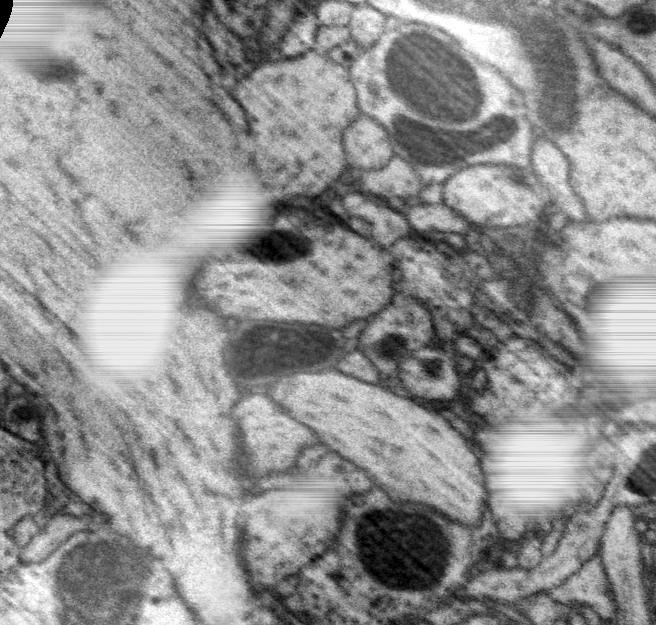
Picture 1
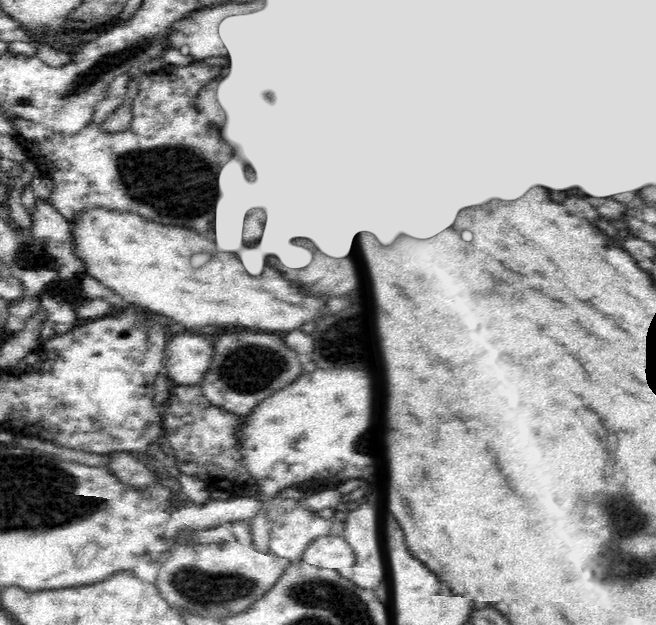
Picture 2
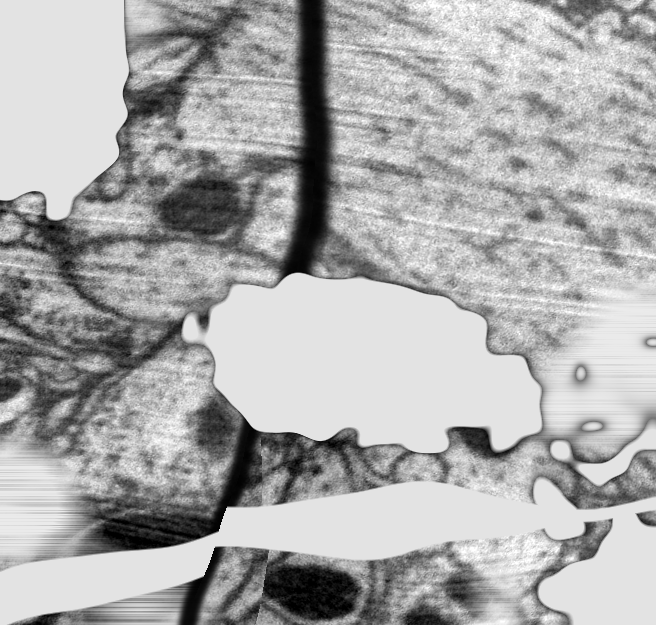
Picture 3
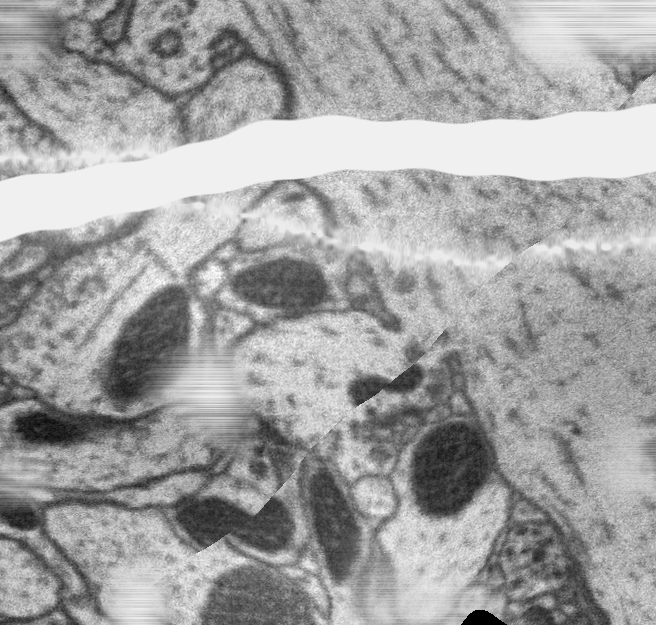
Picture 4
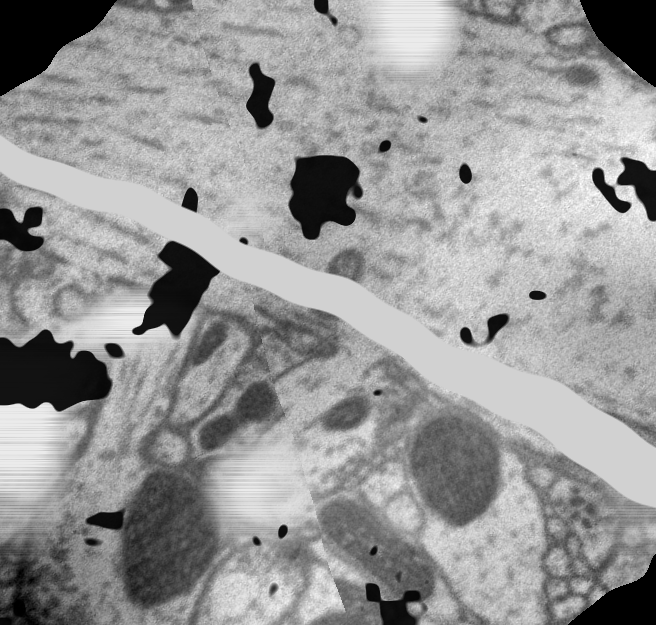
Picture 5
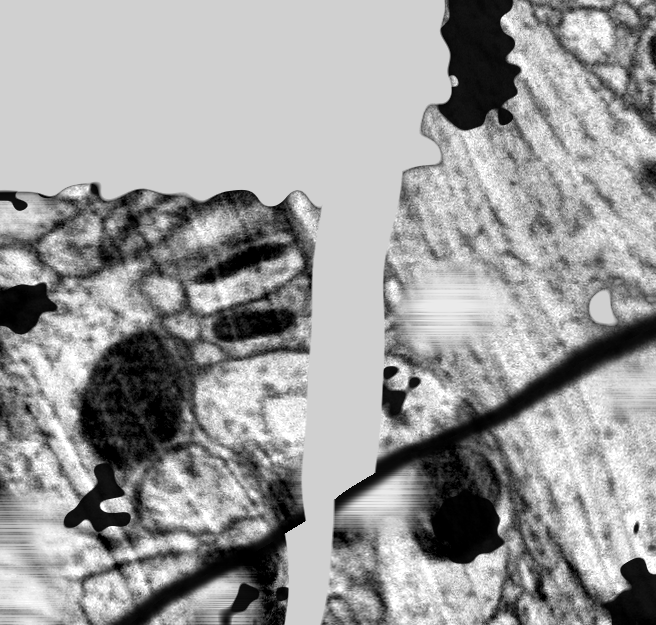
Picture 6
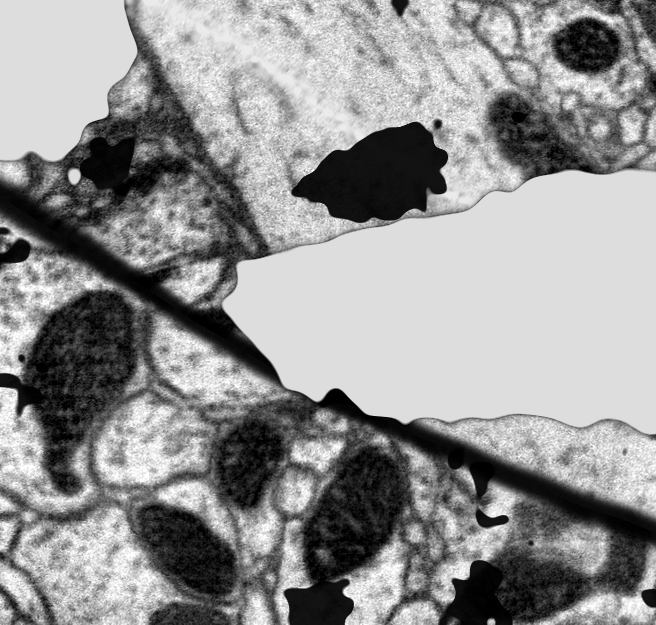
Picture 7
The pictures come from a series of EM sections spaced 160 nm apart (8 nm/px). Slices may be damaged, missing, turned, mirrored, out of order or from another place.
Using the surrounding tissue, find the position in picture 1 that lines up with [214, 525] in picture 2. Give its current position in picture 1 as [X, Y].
[467, 210]

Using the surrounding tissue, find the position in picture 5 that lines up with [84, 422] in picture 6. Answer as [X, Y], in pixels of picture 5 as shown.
[130, 611]

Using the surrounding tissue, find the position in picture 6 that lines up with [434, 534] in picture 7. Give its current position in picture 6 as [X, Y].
[517, 542]

